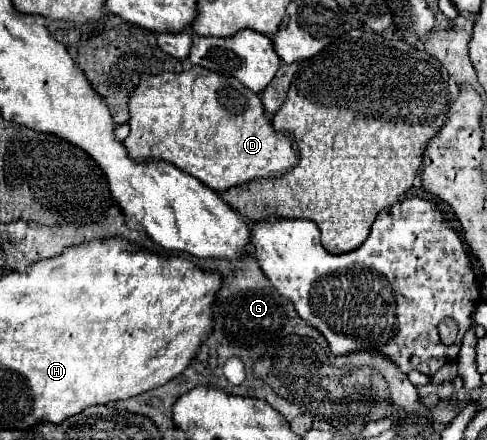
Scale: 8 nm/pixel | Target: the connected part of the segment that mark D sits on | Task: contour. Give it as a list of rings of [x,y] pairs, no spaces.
[[[191,67],[181,73],[161,73],[143,77],[129,101],[130,131],[123,141],[131,161],[167,161],[177,169],[197,177],[213,191],[227,191],[231,187],[249,183],[259,177],[277,177],[291,171],[297,163],[295,145],[289,133],[279,133],[265,119],[261,97],[243,87],[235,77],[223,77],[203,67]]]

